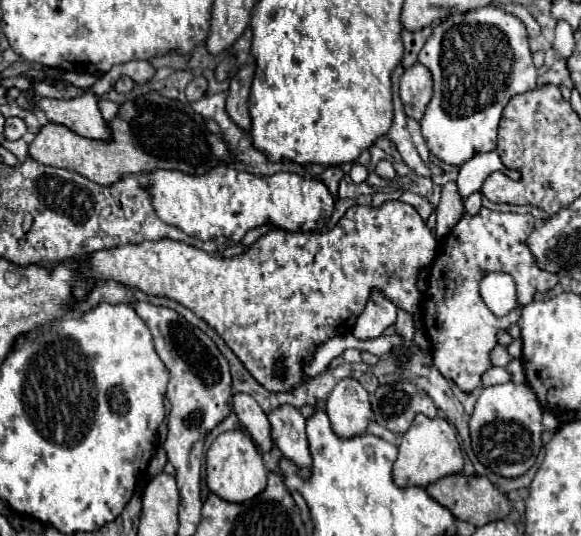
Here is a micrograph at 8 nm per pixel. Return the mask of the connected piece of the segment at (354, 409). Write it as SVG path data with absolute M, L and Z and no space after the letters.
M343 379L327 397L325 411L331 419L333 431L339 437L355 437L365 433L369 417L373 415L369 393L357 379Z

